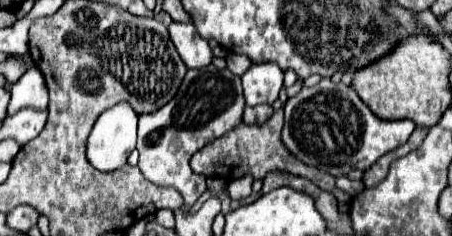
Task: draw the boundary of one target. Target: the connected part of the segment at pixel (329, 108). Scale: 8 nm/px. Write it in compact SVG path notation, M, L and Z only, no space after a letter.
M322 78L320 84L312 88L302 88L296 96L288 98L284 106L284 114L286 114L286 124L282 130L282 140L286 148L294 156L298 156L298 160L302 160L304 164L322 168L322 172L328 172L332 176L346 176L354 168L368 170L380 156L402 146L412 134L412 130L416 128L412 120L382 120L374 116L374 112L358 98L358 94L350 86L342 82L336 84L330 78Z

